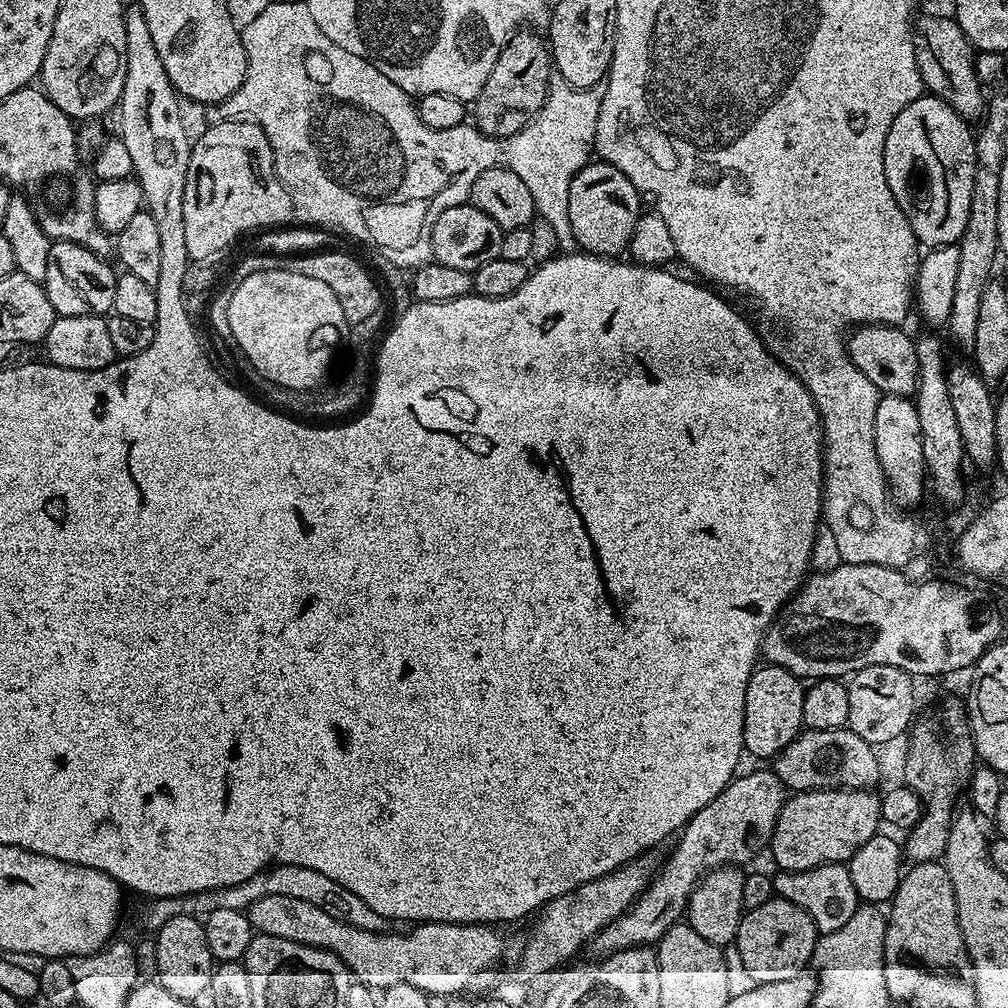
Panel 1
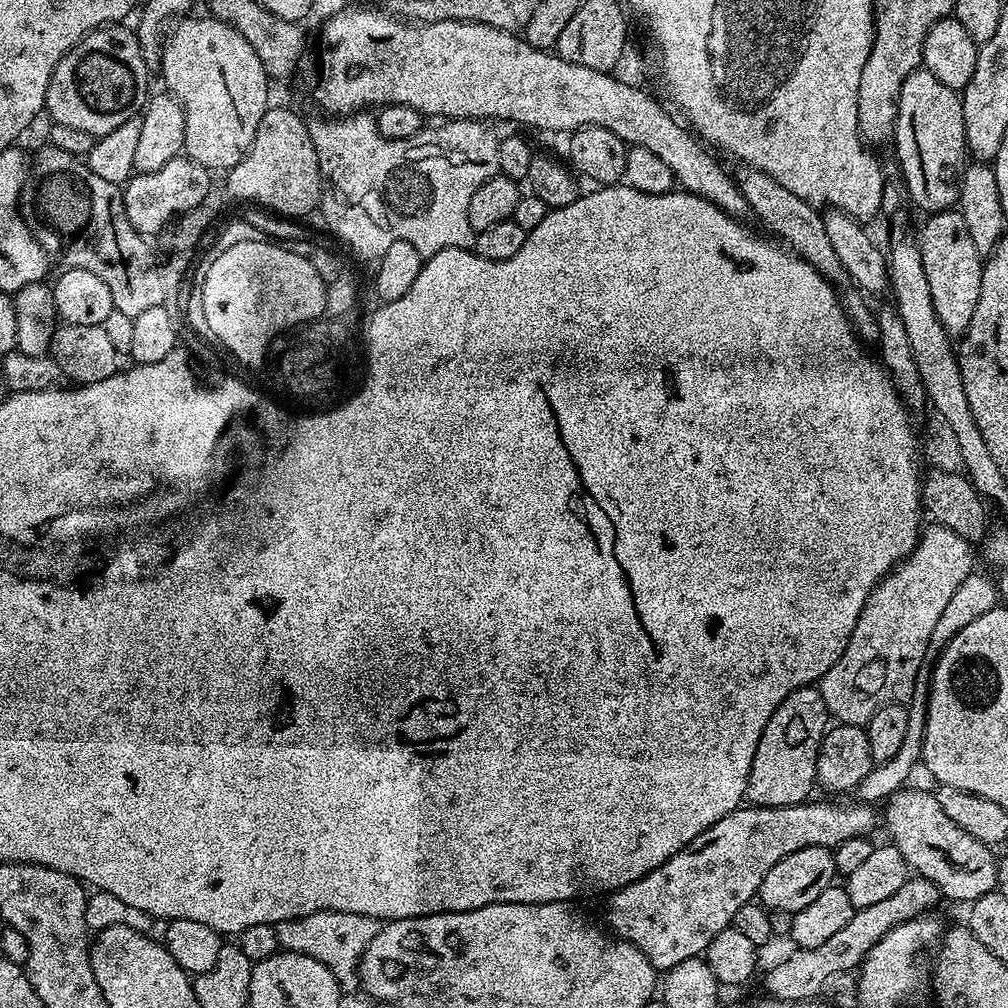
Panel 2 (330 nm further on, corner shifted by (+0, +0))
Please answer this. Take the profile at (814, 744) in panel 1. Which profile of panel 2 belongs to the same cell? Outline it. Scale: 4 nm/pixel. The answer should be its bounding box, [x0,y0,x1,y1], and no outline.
[882,786,997,902]

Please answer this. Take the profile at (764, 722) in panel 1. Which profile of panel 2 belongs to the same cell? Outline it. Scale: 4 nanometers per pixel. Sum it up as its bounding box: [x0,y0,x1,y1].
[747,687,829,808]

